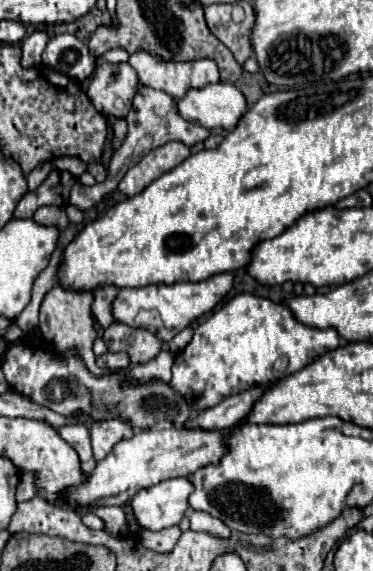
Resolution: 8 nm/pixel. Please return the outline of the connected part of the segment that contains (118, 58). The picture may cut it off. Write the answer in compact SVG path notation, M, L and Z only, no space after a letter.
M115 48L115 50L109 50L109 52L105 52L103 56L99 56L97 62L95 62L95 68L101 66L101 64L105 64L105 62L119 64L119 62L127 62L127 60L129 60L129 54L127 54L123 48Z

